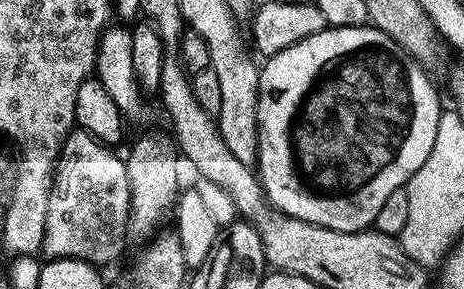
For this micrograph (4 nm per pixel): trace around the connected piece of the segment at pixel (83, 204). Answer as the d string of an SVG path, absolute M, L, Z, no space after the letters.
M74 130L66 137L62 151L56 161L54 169L54 185L50 188L50 197L48 198L48 218L46 219L46 236L42 239L41 251L47 252L46 256L53 259L80 259L86 260L95 266L110 264L126 248L126 231L131 231L130 222L130 187L128 186L128 170L126 161L121 155L117 156L113 147L103 144L95 136L91 136L87 131Z

